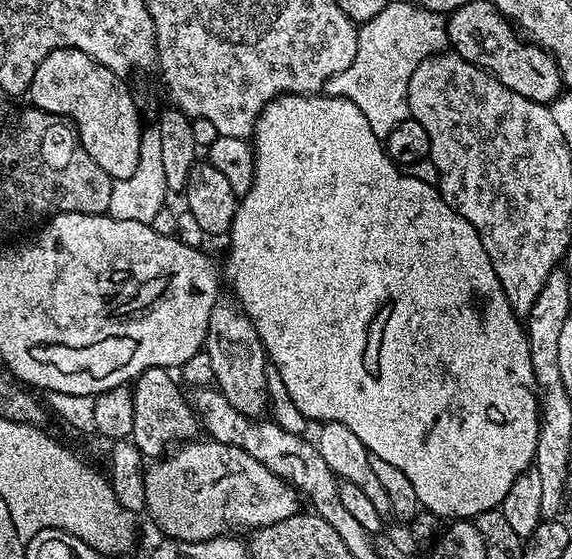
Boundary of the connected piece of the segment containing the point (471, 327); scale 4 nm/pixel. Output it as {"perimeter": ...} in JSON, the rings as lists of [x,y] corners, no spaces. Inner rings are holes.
{"perimeter":[[[322,92],[317,94],[282,94],[278,98],[273,98],[262,109],[252,135],[252,181],[249,183],[248,189],[250,191],[246,195],[244,193],[241,195],[238,211],[233,224],[230,226],[228,235],[230,255],[226,258],[226,274],[230,277],[231,284],[234,285],[235,295],[233,294],[233,297],[242,307],[242,311],[254,321],[258,339],[265,346],[269,361],[273,365],[274,362],[278,365],[275,366],[276,372],[284,380],[284,386],[288,388],[288,394],[292,396],[292,402],[300,408],[302,415],[308,420],[314,421],[315,418],[315,423],[318,424],[339,422],[352,428],[352,432],[356,432],[356,436],[360,436],[360,440],[371,454],[380,456],[380,460],[388,460],[388,464],[396,464],[396,468],[400,468],[404,472],[404,476],[408,476],[408,480],[412,480],[412,488],[416,488],[419,507],[431,512],[439,519],[473,520],[480,512],[501,507],[513,482],[532,466],[534,460],[540,417],[538,409],[539,386],[532,370],[532,356],[528,346],[526,327],[520,321],[519,315],[515,314],[514,309],[510,307],[508,295],[504,292],[504,288],[496,276],[496,268],[492,268],[492,260],[488,260],[488,252],[484,252],[484,244],[480,240],[476,228],[472,228],[472,224],[468,224],[468,220],[464,220],[464,216],[460,216],[443,200],[442,192],[437,185],[430,185],[424,180],[418,180],[415,176],[406,174],[403,167],[399,166],[397,162],[393,162],[389,152],[386,151],[383,139],[378,138],[376,132],[372,132],[372,124],[368,124],[368,116],[364,116],[364,112],[360,112],[360,108],[352,100],[341,98],[336,94]]]}

